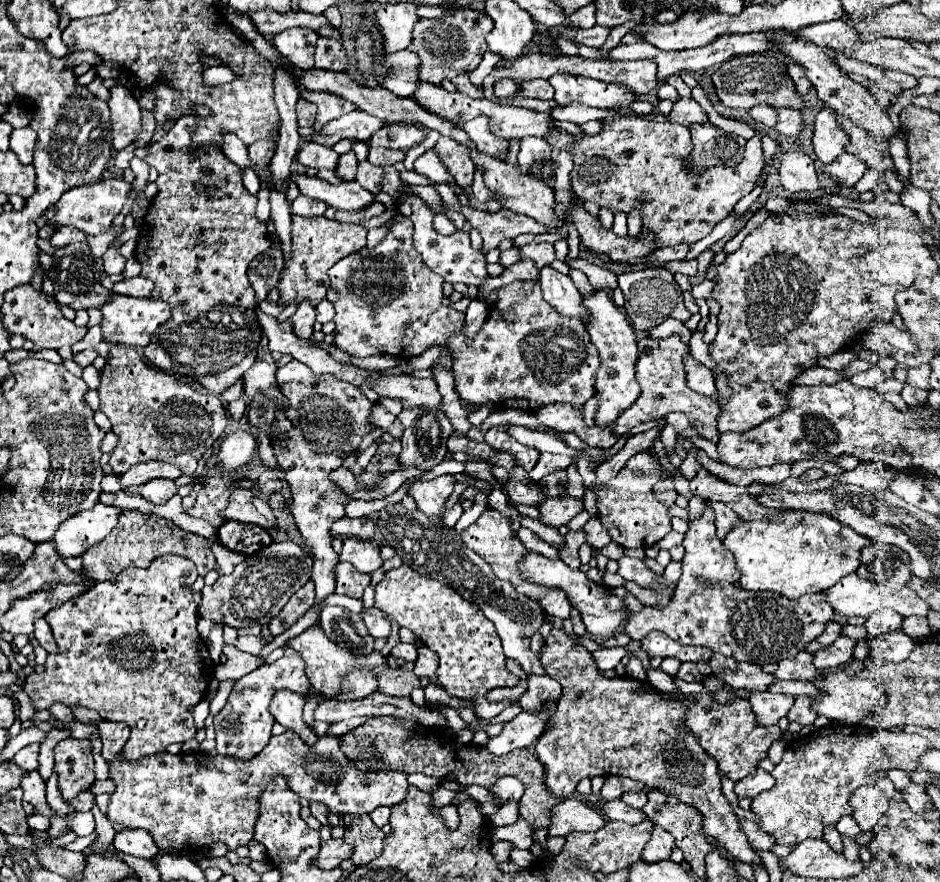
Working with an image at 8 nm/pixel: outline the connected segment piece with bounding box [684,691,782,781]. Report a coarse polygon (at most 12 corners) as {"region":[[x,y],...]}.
{"region":[[690,695],[686,725],[732,781],[756,771],[778,725],[746,699]]}

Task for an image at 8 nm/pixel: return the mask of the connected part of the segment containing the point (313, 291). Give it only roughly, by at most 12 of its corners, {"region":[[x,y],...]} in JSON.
{"region":[[292,215],[280,303],[328,293],[328,269],[366,245],[362,225]]}

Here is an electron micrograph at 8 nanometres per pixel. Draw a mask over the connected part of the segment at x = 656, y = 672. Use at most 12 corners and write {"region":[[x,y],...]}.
{"region":[[650,669],[648,679],[658,691],[672,691],[676,699],[690,699],[680,693],[674,677],[662,669]]}

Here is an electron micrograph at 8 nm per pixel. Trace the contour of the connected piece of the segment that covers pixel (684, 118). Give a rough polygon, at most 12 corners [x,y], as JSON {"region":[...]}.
{"region":[[682,97],[666,119],[688,127],[708,121],[692,97]]}

